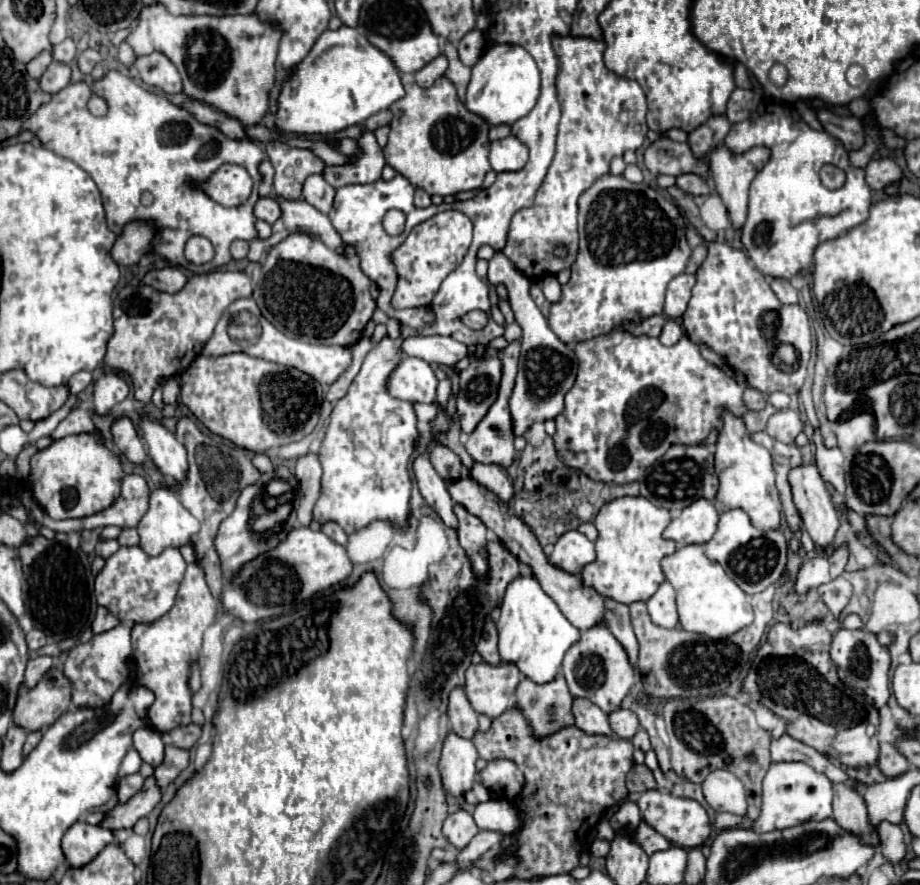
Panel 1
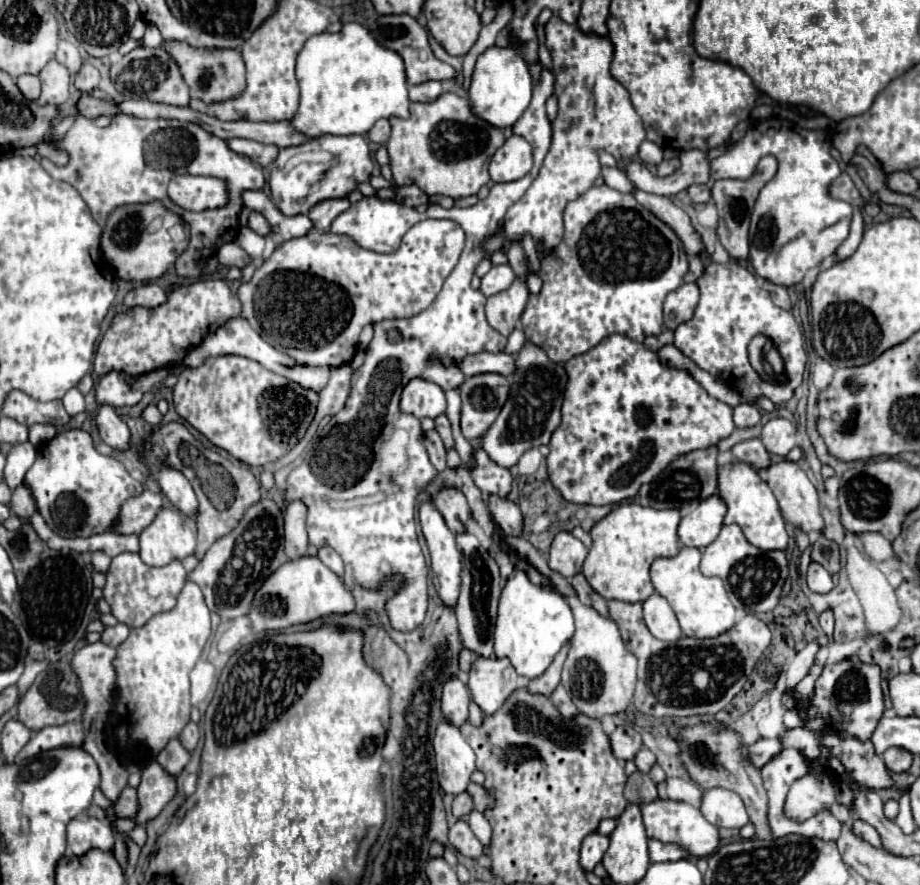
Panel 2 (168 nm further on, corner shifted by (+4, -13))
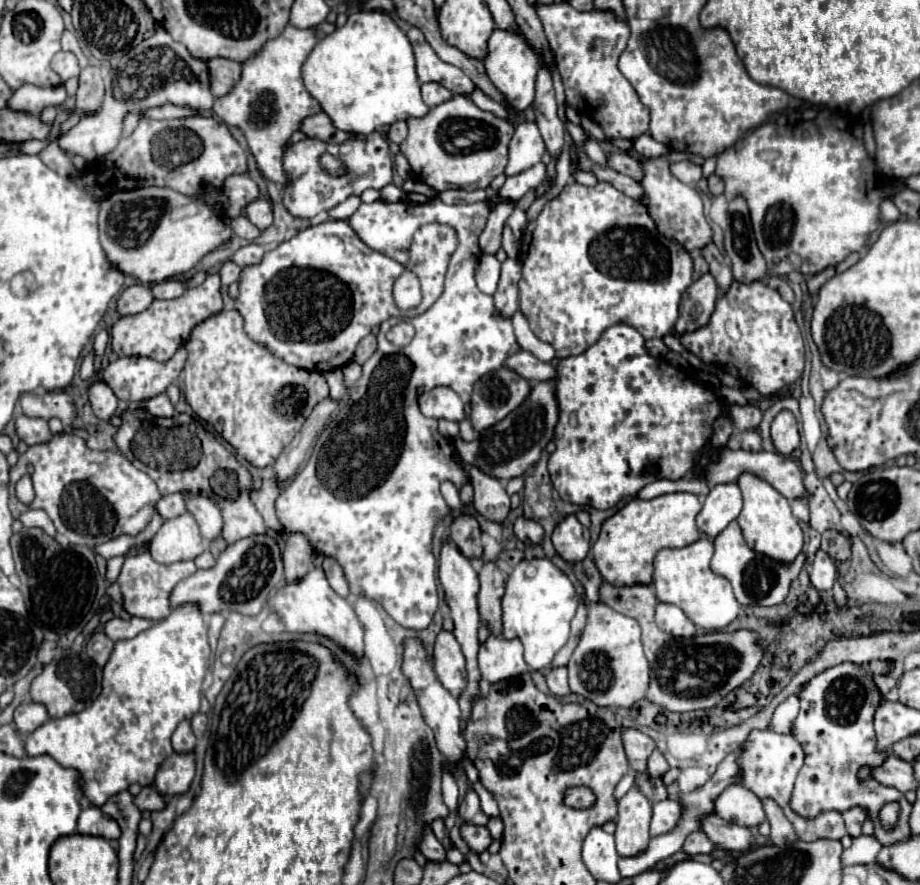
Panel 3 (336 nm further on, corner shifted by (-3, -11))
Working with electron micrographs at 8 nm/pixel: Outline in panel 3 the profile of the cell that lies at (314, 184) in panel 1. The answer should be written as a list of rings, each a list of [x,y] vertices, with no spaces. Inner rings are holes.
[[[348,197],[348,201],[336,205],[336,209],[330,209],[328,215],[330,215],[332,221],[338,221],[338,219],[344,221],[344,219],[348,219],[358,209],[358,205],[360,205],[360,199],[358,197]]]

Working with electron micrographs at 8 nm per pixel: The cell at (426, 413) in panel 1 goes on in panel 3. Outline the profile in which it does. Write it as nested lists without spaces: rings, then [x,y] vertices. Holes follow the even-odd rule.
[[[440,419],[438,421],[438,431],[444,437],[458,437],[458,423],[456,421],[448,421],[448,419]]]

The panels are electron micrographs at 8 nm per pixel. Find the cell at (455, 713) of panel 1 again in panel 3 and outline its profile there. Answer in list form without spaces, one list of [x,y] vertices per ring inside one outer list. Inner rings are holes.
[[[442,631],[436,637],[434,645],[434,671],[440,683],[454,695],[460,697],[460,689],[464,689],[464,681],[468,681],[468,673],[464,673],[464,655],[456,641],[456,637],[448,631]]]

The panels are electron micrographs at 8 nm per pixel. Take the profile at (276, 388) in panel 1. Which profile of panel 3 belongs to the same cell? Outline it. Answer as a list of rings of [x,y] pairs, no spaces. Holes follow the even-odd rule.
[[[222,311],[194,327],[186,349],[184,397],[194,413],[210,423],[246,461],[266,467],[300,431],[312,409],[328,397],[322,373],[298,369],[272,357],[242,329],[238,311]]]

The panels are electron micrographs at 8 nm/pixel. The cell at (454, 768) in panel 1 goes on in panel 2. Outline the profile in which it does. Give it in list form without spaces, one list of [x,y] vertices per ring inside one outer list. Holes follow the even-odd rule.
[[[443,717],[437,725],[433,747],[441,789],[451,795],[463,793],[471,781],[471,773],[475,771],[475,753],[463,739],[459,727]]]

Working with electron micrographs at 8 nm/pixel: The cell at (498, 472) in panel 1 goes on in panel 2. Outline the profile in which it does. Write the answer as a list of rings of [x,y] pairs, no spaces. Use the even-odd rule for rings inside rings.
[[[489,495],[487,507],[489,507],[489,513],[493,515],[495,523],[505,531],[505,535],[521,535],[523,515],[513,501],[501,499],[497,495]]]

